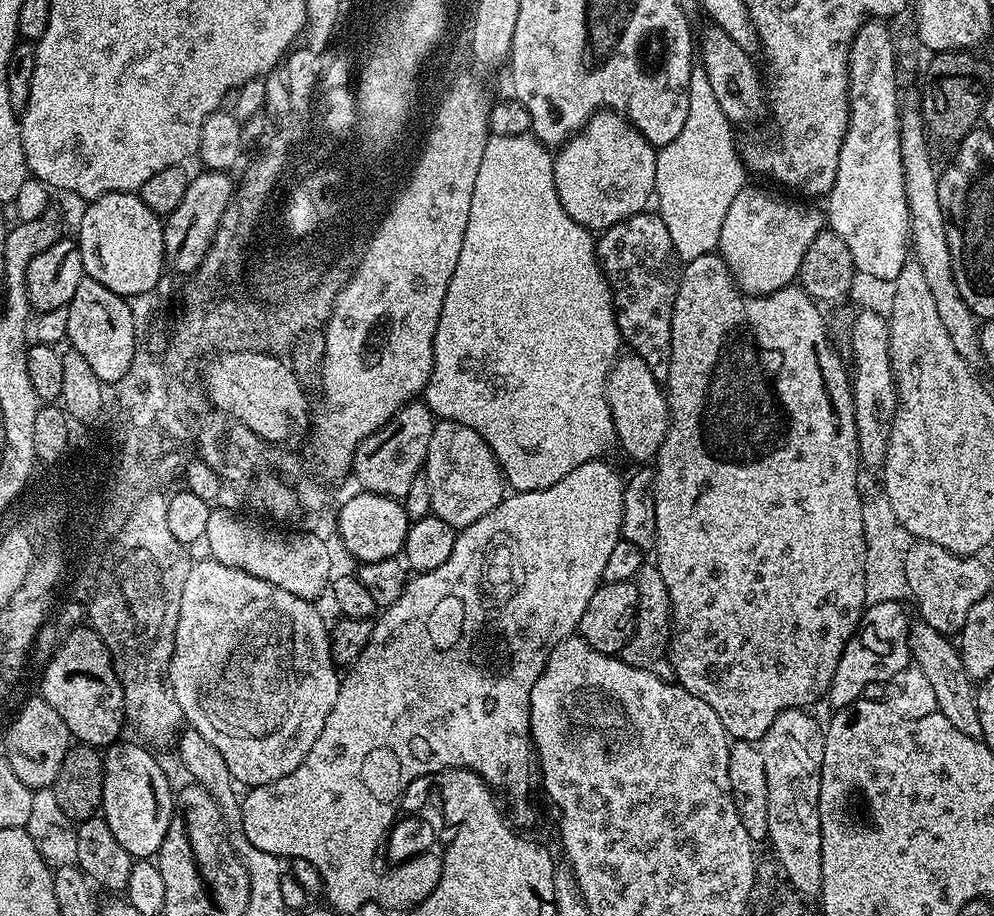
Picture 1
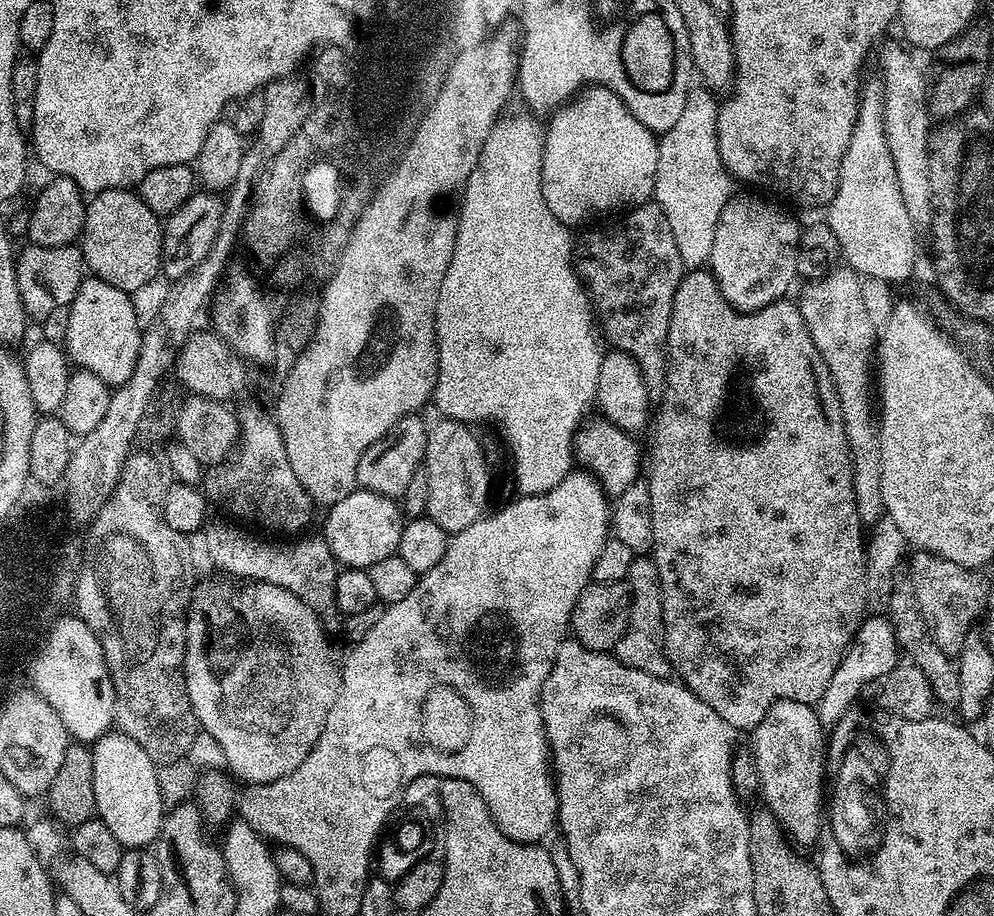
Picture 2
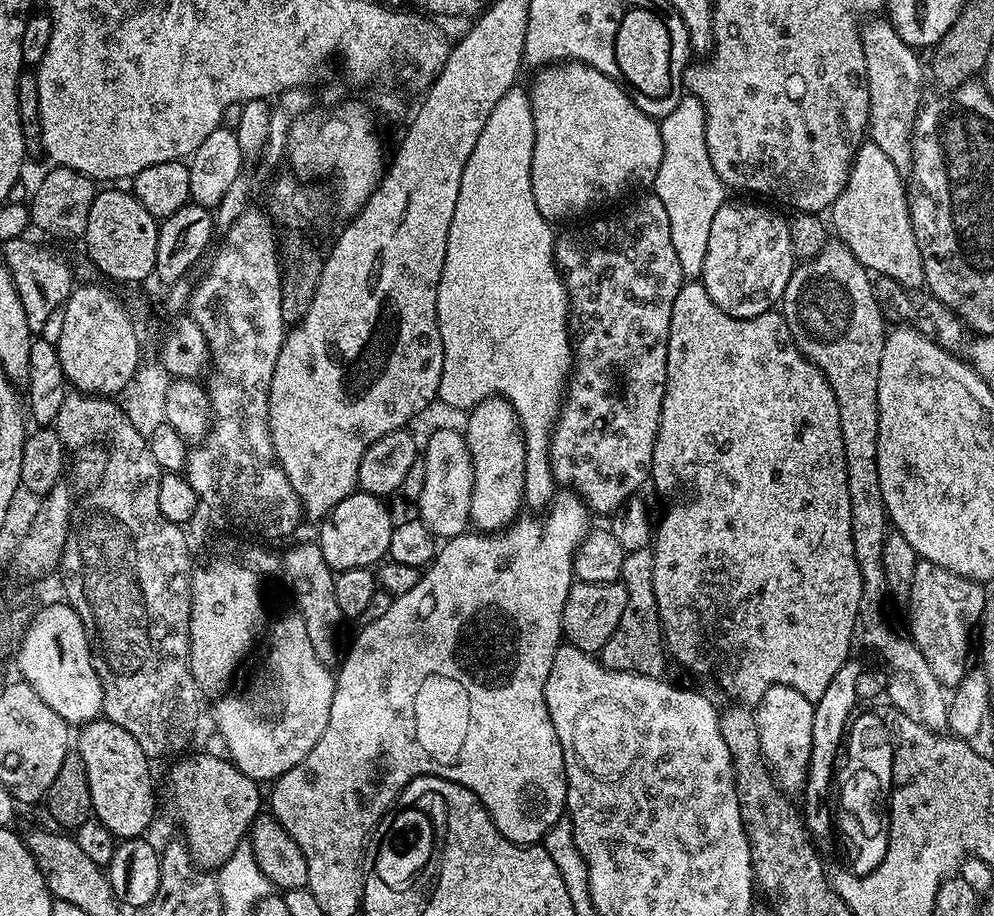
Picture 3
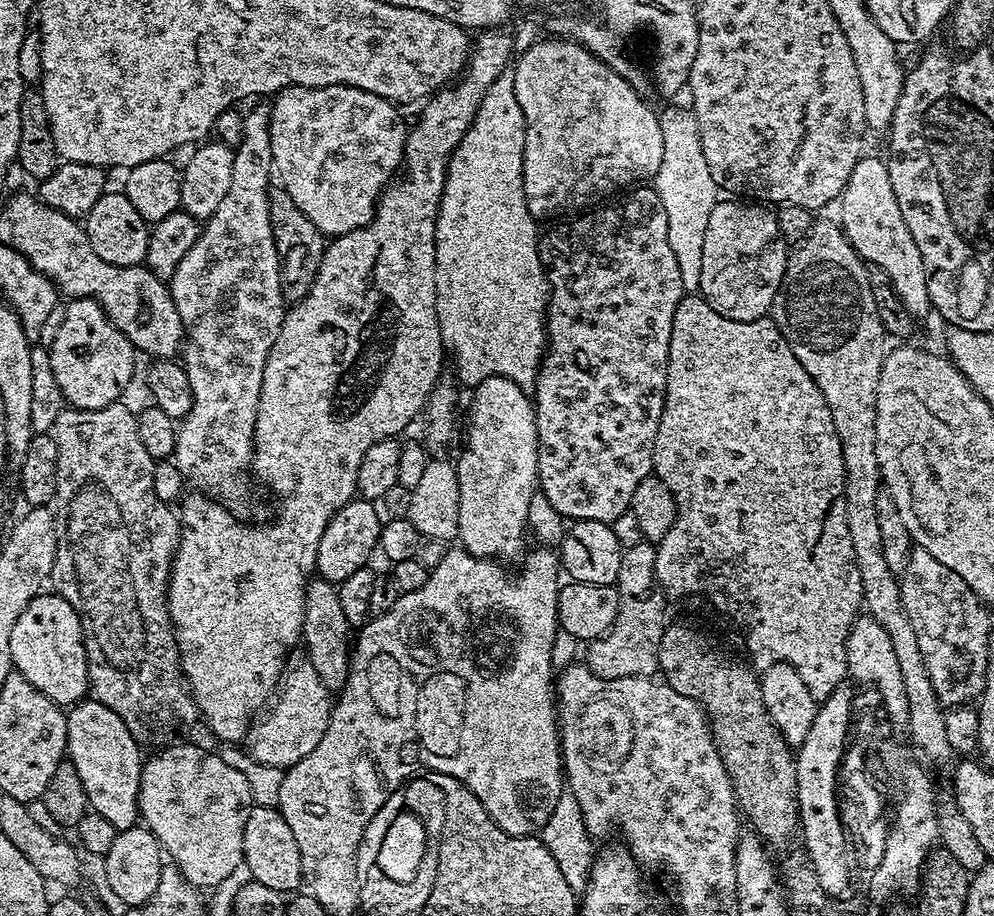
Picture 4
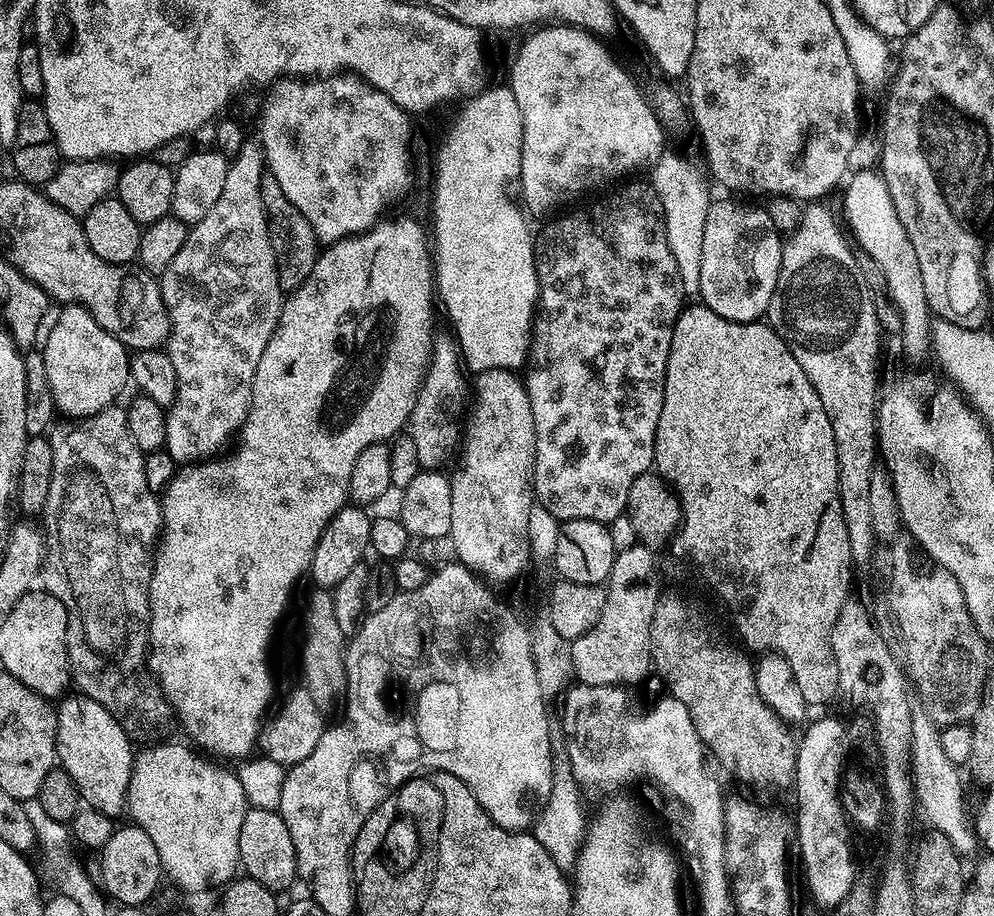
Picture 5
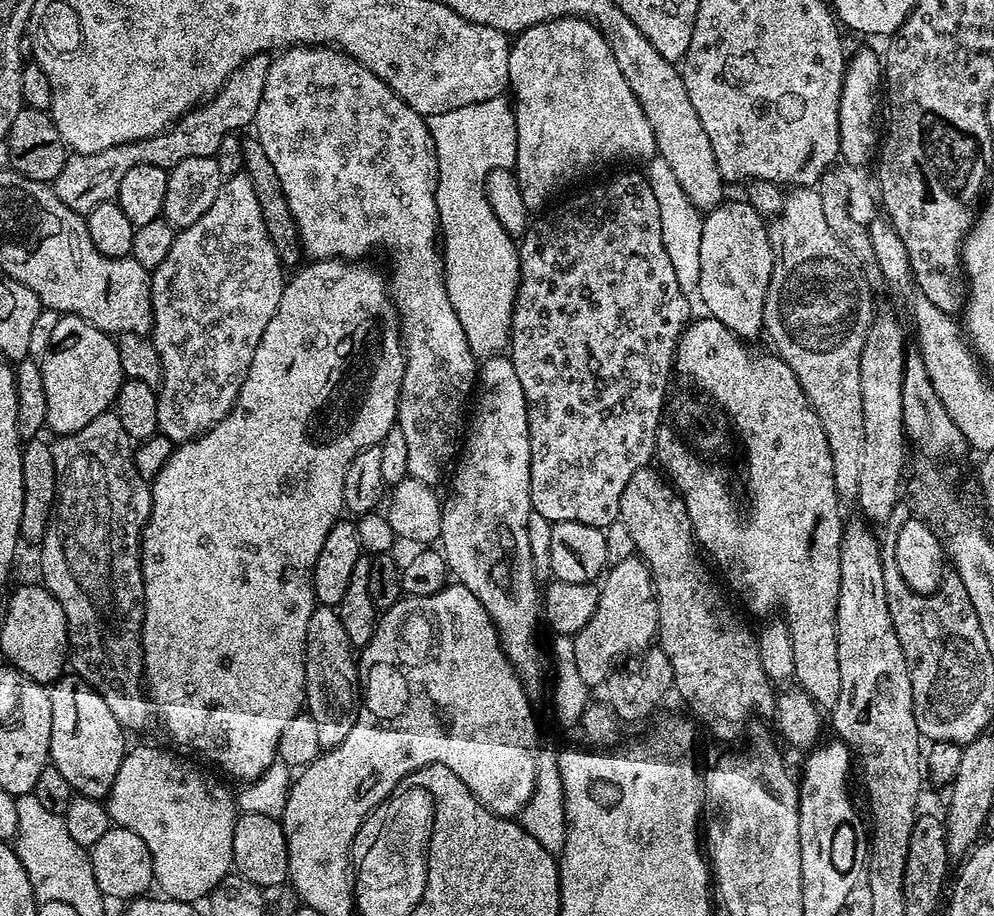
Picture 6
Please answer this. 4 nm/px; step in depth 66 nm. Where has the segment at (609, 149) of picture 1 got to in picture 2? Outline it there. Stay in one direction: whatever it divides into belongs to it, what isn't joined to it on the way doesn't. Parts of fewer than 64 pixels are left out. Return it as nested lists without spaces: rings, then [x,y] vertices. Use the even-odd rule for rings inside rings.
[[[586,87],[551,113],[549,120],[552,121],[544,128],[544,157],[540,171],[542,198],[558,222],[576,230],[579,224],[584,224],[595,216],[631,210],[653,199],[660,141],[657,133],[651,132],[642,126],[642,122],[638,122],[638,118],[634,118],[618,94],[605,87]]]

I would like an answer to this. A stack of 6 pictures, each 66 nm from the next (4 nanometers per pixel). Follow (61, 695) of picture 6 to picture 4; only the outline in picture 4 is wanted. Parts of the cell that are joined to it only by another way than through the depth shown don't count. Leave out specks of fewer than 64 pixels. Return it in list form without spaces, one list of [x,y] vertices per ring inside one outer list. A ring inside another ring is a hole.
[[[85,698],[78,704],[73,704],[67,709],[68,746],[67,759],[71,760],[74,770],[78,770],[78,778],[82,778],[82,790],[86,790],[89,809],[110,822],[117,830],[133,827],[138,820],[138,790],[140,789],[140,770],[142,767],[141,745],[131,737],[125,722],[112,709],[108,709],[102,702],[94,698]]]

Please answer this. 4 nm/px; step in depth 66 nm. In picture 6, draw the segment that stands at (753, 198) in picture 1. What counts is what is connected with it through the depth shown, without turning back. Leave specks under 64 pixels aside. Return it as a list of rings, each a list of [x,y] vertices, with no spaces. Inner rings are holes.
[[[746,200],[725,201],[703,217],[698,296],[713,319],[744,340],[763,329],[766,290],[775,264],[767,225]]]

